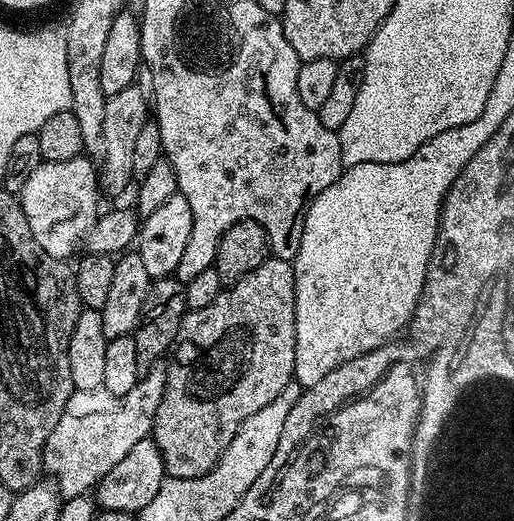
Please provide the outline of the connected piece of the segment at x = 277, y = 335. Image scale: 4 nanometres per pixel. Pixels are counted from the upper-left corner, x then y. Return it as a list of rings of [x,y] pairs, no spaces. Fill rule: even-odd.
[[[273,255],[256,271],[248,271],[244,279],[225,286],[208,307],[191,309],[180,323],[172,356],[166,365],[166,382],[160,407],[154,416],[152,436],[164,459],[167,477],[192,479],[207,473],[232,443],[232,435],[240,431],[240,423],[248,415],[256,415],[260,407],[272,403],[284,387],[294,380],[296,367],[296,291],[294,266]]]

